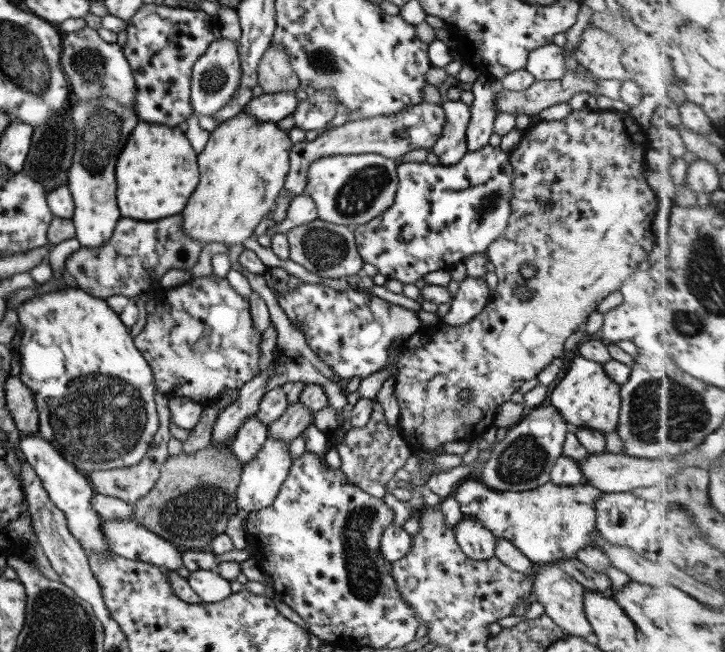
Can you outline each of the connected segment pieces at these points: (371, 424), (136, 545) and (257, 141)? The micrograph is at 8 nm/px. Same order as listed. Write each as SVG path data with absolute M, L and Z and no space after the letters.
M374 402L368 424L362 428L348 430L342 442L336 445L336 449L341 460L340 470L348 476L348 482L364 489L370 496L380 499L384 498L387 487L393 486L396 471L400 470L407 458L413 454L410 444L401 435L400 428L389 424L382 405L378 402Z
M102 519L101 536L110 553L176 571L183 566L180 550L133 519Z
M245 112L222 122L210 134L204 149L197 153L200 182L182 212L182 228L186 236L204 245L212 242L226 246L244 244L264 216L274 210L276 200L284 190L292 147L288 132L280 130L276 123L260 123Z

